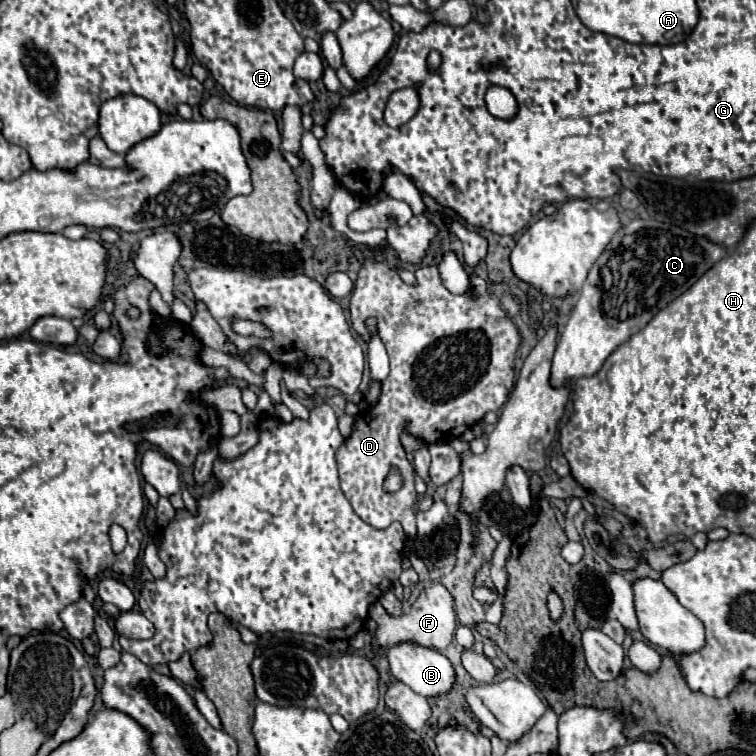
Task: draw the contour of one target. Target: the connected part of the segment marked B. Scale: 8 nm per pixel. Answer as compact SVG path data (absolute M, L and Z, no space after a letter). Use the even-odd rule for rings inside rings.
M398 644L386 650L388 654L388 662L390 662L390 674L408 684L416 694L424 696L424 698L440 698L448 692L452 692L454 684L456 684L456 672L452 668L452 662L438 650L434 648L422 648L416 644Z

